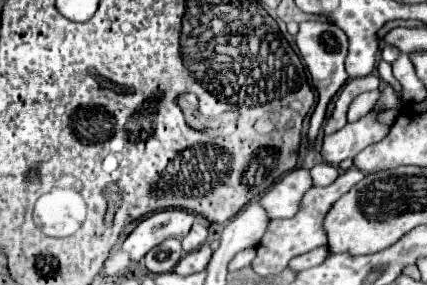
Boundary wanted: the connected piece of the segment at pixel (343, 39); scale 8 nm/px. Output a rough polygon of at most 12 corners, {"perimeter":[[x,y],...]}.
{"perimeter":[[300,23],[296,35],[318,103],[312,149],[326,105],[348,79],[348,37],[336,25]]}

